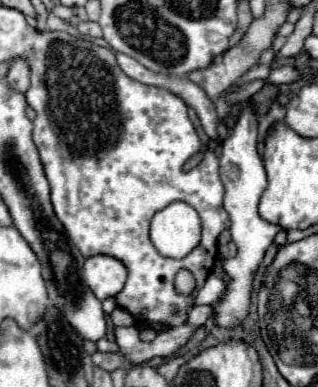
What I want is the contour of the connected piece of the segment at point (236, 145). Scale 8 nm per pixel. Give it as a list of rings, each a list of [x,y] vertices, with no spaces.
[[[245,102],[241,108],[241,114],[237,118],[237,124],[233,126],[233,132],[229,138],[223,142],[223,152],[221,152],[221,182],[225,186],[225,198],[223,198],[223,208],[229,214],[229,230],[231,230],[231,240],[237,246],[237,256],[229,260],[221,260],[227,276],[231,278],[227,284],[225,296],[219,300],[215,308],[215,324],[233,328],[241,320],[245,320],[247,310],[249,310],[249,298],[251,298],[251,284],[253,284],[253,272],[259,268],[265,250],[271,246],[275,234],[282,228],[263,220],[257,212],[259,198],[263,190],[267,188],[267,174],[263,168],[263,160],[259,156],[259,120],[253,110],[253,102]]]

